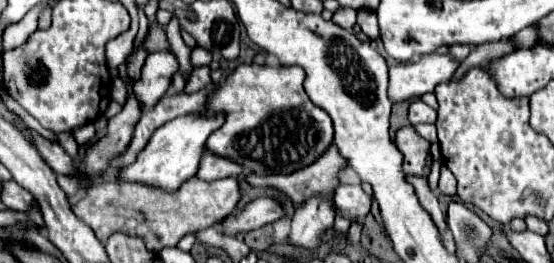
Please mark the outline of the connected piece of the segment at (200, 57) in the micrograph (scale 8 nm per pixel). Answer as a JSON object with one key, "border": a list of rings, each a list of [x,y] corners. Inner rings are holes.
{"border":[[[196,47],[192,50],[191,62],[193,67],[209,65],[212,62],[212,54],[201,47]]]}

